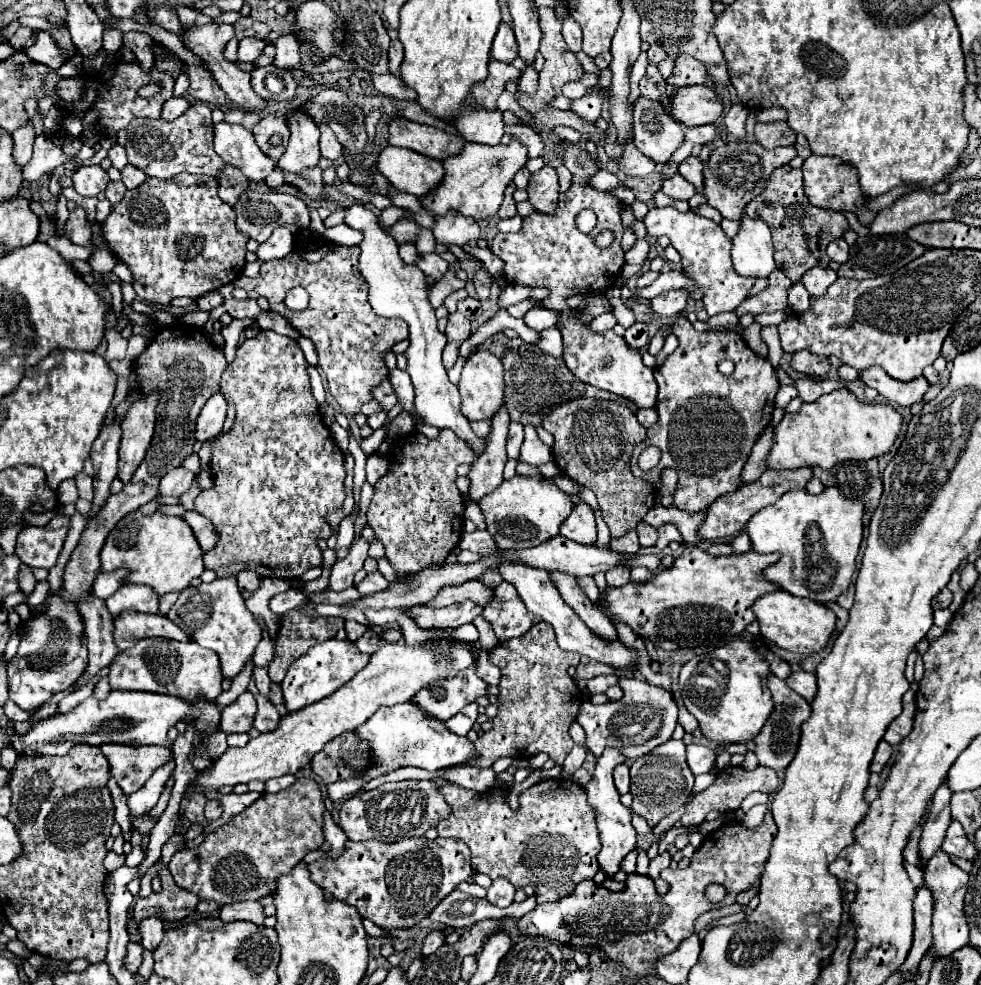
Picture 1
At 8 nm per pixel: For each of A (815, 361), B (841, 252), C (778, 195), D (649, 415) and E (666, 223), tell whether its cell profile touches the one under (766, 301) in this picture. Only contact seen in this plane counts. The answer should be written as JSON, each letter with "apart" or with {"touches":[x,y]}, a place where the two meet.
{"A":"apart","B":"apart","C":{"touches":[785,274]},"D":"apart","E":{"touches":[740,303]}}

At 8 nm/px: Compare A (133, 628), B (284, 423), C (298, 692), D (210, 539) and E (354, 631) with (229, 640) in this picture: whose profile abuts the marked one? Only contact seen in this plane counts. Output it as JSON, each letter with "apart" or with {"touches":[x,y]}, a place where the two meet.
{"A":{"touches":[178,626]},"B":{"touches":[226,576]},"C":"apart","D":"apart","E":"apart"}

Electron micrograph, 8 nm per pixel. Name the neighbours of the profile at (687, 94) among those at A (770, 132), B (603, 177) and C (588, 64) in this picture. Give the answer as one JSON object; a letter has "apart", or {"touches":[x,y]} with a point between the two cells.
{"A":"apart","B":"apart","C":"apart"}

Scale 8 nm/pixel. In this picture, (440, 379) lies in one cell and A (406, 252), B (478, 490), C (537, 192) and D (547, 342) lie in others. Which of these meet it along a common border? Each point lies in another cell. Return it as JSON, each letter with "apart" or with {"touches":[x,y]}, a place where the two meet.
{"A":{"touches":[401,257]},"B":{"touches":[484,448]},"C":"apart","D":"apart"}

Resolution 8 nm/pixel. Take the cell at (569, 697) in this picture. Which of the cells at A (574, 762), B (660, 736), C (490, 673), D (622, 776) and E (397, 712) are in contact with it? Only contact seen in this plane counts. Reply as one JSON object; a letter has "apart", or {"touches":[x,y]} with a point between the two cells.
{"A":{"touches":[568,754]},"B":{"touches":[579,710]},"C":{"touches":[497,667]},"D":"apart","E":{"touches":[477,753]}}

